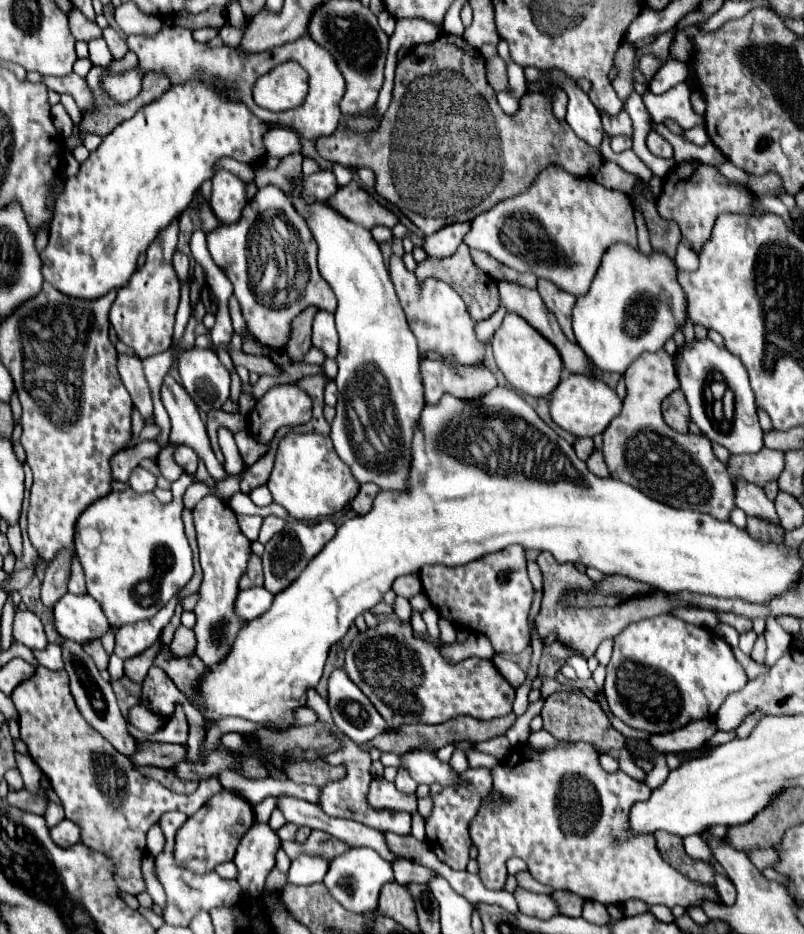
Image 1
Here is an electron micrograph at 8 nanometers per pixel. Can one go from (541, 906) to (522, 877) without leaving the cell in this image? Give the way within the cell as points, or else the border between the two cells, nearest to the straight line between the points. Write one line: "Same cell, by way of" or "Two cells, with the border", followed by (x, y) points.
Two cells, with the border (517, 885), (522, 886), (523, 888), (530, 890), (531, 892), (536, 892), (537, 894), (550, 895)

